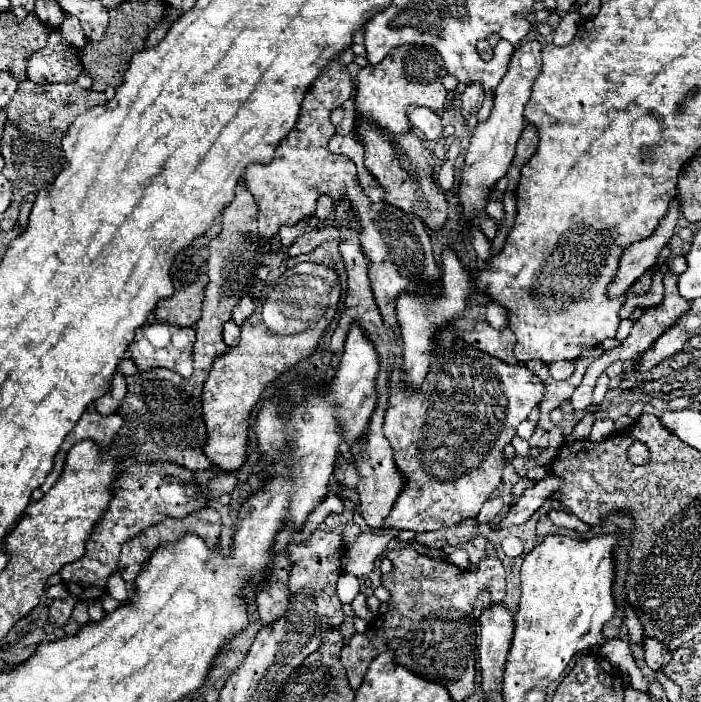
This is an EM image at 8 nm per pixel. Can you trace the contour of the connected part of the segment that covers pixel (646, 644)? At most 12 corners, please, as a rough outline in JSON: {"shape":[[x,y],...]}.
{"shape":[[656,638],[642,642],[644,660],[652,670],[672,660],[668,648]]}

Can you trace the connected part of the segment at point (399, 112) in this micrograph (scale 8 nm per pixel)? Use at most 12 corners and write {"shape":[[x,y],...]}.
{"shape":[[430,46],[394,48],[360,68],[354,108],[406,134],[408,106],[440,110],[444,62]]}

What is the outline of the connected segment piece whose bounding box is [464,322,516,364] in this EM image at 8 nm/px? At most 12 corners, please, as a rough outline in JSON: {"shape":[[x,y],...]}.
{"shape":[[486,322],[464,334],[464,342],[502,362],[516,364],[510,328]]}

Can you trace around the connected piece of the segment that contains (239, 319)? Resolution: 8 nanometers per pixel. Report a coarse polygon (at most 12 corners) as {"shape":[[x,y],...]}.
{"shape":[[244,296],[232,312],[232,320],[240,326],[252,312],[254,300]]}

